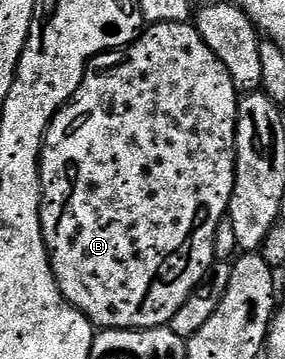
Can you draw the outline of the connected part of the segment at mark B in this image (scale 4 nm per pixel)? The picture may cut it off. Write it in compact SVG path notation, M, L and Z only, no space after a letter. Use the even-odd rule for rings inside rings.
M171 22L170 24L151 24L142 31L133 43L125 48L119 48L112 52L103 52L100 56L95 57L89 64L89 69L85 71L83 82L79 90L69 99L68 104L58 112L54 120L49 123L49 128L45 132L45 142L41 146L41 233L45 239L45 249L49 252L49 264L53 268L53 277L61 288L61 293L65 296L73 307L89 319L90 324L101 330L110 328L128 328L130 330L144 330L146 328L163 328L168 325L171 318L175 318L175 310L187 302L187 298L199 286L203 274L215 263L213 251L215 250L215 230L219 222L226 219L231 202L231 194L235 186L237 177L237 102L239 94L231 82L231 74L227 74L227 66L215 58L211 46L203 42L203 38L197 33L196 27L192 23Z

